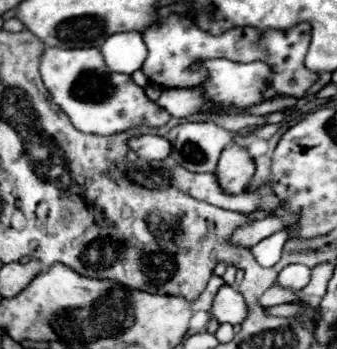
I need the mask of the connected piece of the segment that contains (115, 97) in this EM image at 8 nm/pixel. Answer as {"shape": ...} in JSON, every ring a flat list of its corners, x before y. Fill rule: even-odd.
{"shape":[[45,48,41,56,41,78,53,102,71,118,73,126,85,134,117,134,127,128,147,124,163,126,169,112,151,102,131,76,107,72,97,48]]}

